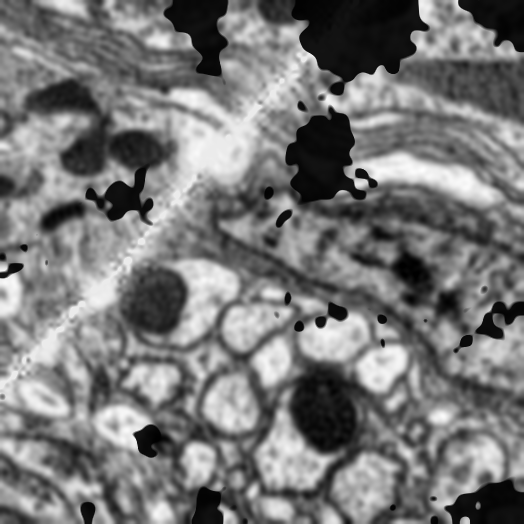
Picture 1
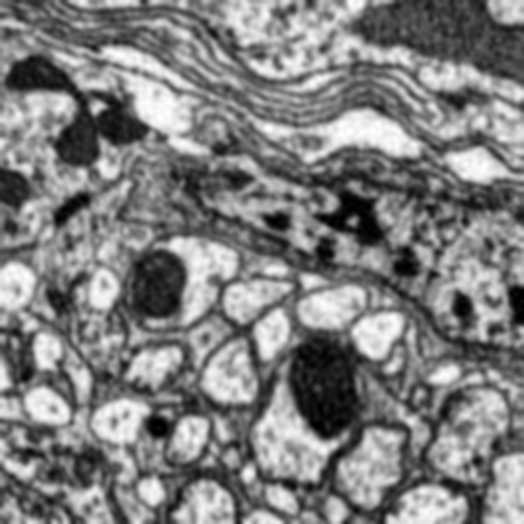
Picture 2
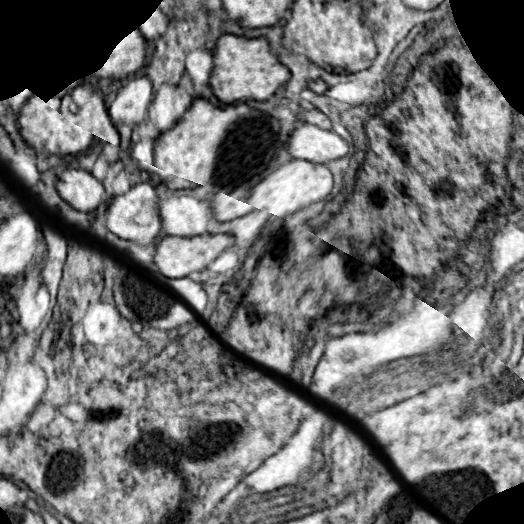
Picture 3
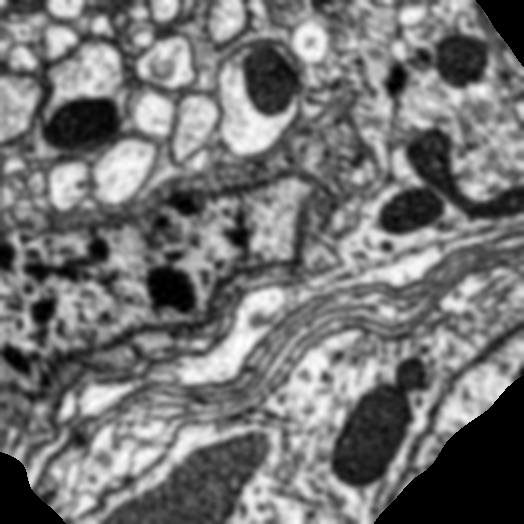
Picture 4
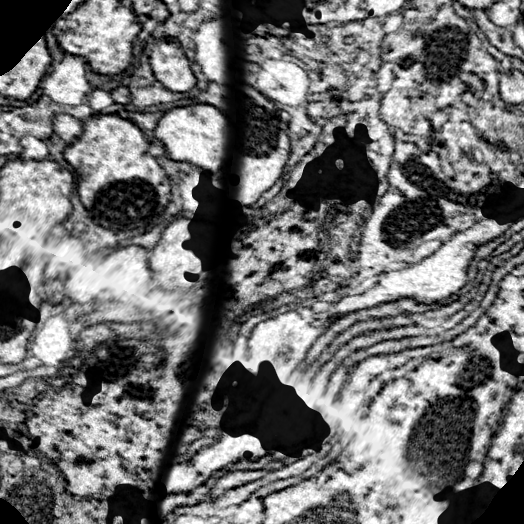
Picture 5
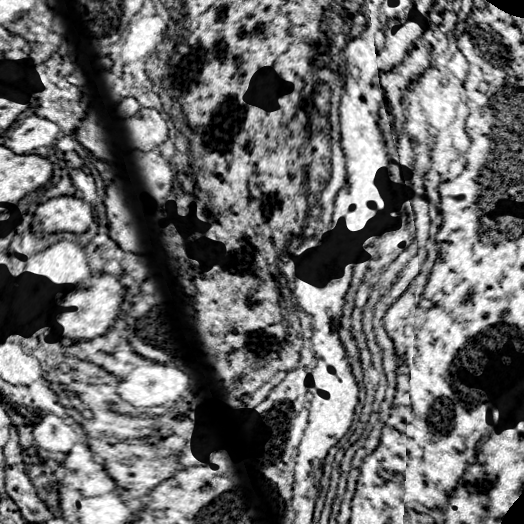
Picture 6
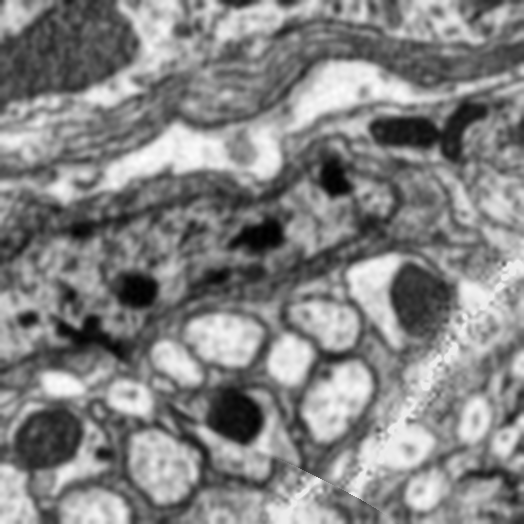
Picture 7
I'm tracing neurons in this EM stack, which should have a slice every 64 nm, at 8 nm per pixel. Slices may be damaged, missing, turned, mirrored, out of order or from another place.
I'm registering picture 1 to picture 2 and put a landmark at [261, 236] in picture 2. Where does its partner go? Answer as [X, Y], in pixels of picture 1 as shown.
[260, 255]

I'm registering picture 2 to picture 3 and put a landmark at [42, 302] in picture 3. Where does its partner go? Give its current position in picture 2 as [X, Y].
[55, 344]

